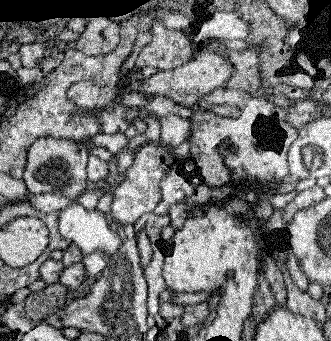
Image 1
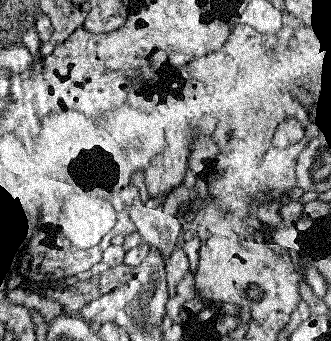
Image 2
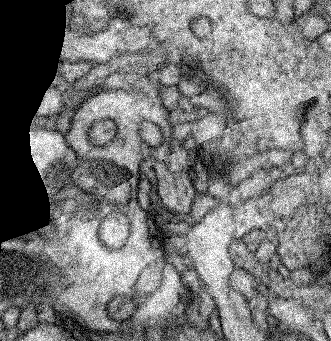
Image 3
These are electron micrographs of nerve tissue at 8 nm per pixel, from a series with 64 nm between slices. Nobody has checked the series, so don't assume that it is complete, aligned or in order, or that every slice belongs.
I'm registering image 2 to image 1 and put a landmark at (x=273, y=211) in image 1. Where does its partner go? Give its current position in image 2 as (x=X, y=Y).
(x=269, y=223)

